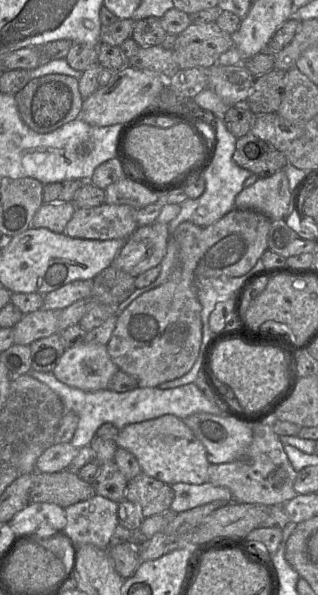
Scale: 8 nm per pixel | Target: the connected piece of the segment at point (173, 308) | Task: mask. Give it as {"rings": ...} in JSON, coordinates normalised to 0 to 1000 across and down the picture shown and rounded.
{"rings":[[[736,350],[673,376],[629,382],[601,373],[572,373],[538,395],[560,410],[560,449],[516,477],[450,492],[368,528],[352,565],[333,578],[355,610],[421,634],[434,650],[497,650],[506,644],[572,634],[607,617],[635,576],[635,514],[619,501],[623,471],[752,466],[780,459],[843,418],[840,397],[852,370],[830,360]]]}

